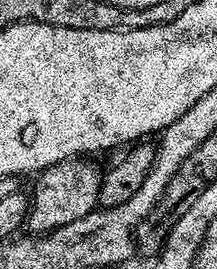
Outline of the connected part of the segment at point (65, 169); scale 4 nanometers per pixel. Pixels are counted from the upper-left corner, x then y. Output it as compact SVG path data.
M84 156L68 158L65 162L54 164L35 175L28 203L26 226L33 235L51 234L53 230L66 224L74 224L74 220L82 220L82 216L97 209L100 200L101 167L96 167L95 161Z

